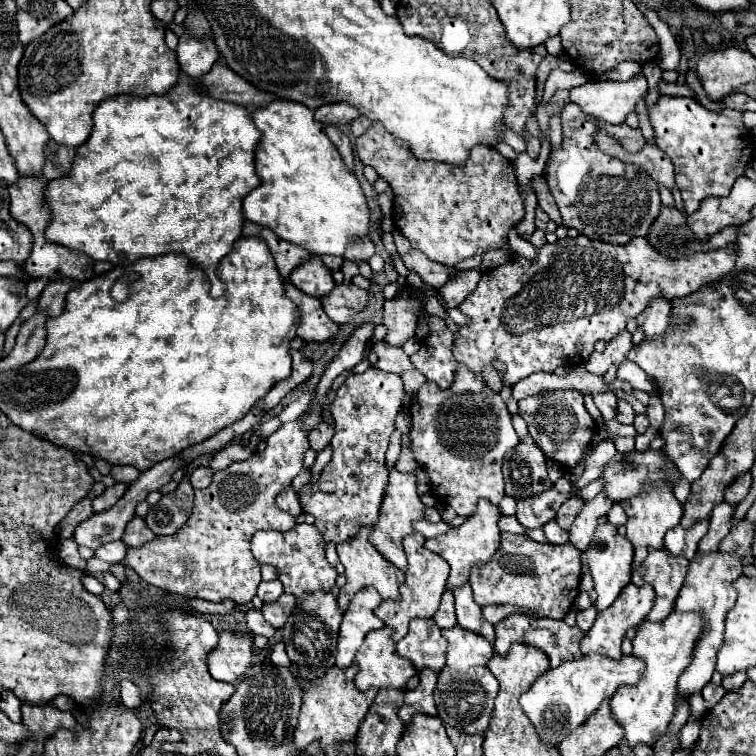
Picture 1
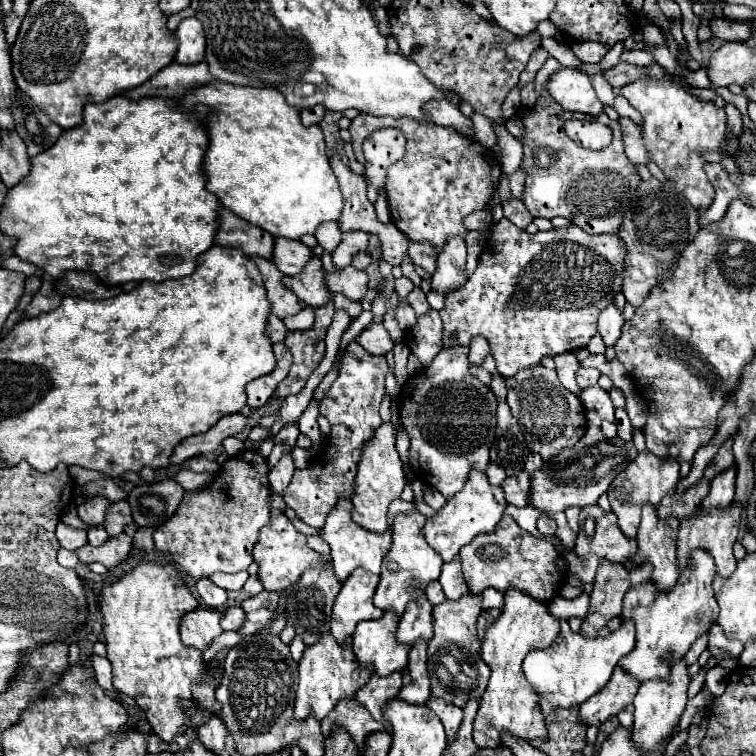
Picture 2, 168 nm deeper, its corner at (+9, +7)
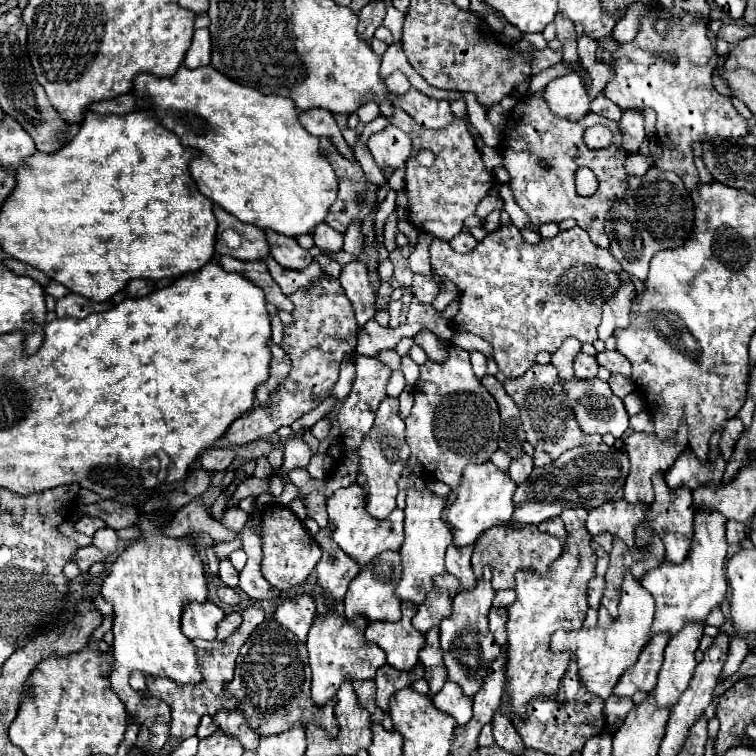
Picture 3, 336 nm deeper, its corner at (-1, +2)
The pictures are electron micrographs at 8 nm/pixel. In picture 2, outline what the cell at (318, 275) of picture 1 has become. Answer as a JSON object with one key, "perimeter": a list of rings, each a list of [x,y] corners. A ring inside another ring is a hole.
{"perimeter":[[[282,236],[274,238],[274,252],[272,262],[276,268],[286,276],[296,276],[302,272],[306,262],[310,260],[312,252],[300,240],[286,240]]]}

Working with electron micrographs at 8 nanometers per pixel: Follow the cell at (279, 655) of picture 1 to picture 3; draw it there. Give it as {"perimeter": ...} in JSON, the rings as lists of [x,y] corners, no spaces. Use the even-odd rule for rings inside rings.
{"perimeter":[[[298,595],[294,599],[284,601],[276,609],[274,617],[282,627],[292,631],[300,643],[306,643],[306,635],[312,627],[314,613],[316,613],[316,607],[312,603],[312,597],[310,595]]]}

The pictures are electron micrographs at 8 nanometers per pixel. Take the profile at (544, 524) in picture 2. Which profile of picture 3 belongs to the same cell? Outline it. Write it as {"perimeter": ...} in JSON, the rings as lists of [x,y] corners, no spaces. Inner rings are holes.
{"perimeter":[[[556,517],[556,519],[548,519],[548,521],[542,521],[542,523],[538,525],[538,529],[540,529],[542,533],[548,533],[548,535],[558,537],[560,541],[566,541],[566,527],[564,527],[564,523],[562,523],[560,517]]]}

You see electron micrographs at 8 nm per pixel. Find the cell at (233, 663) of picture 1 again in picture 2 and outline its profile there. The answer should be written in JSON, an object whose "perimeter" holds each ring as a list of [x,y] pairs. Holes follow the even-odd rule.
{"perimeter":[[[196,608],[180,620],[180,636],[186,646],[194,646],[204,650],[212,644],[212,640],[222,634],[220,628],[220,612],[214,608]]]}

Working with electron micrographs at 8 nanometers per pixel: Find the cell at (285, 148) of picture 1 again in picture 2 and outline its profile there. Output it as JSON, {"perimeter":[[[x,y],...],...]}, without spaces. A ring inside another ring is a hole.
{"perimeter":[[[214,80],[186,92],[182,98],[178,98],[178,102],[186,106],[186,112],[198,104],[210,108],[210,114],[204,120],[206,132],[210,136],[210,146],[204,156],[206,190],[210,190],[224,208],[270,232],[272,236],[294,240],[302,238],[304,234],[314,234],[322,222],[338,220],[338,214],[342,212],[342,194],[338,190],[334,172],[330,170],[322,130],[320,126],[302,126],[300,112],[294,110],[294,106],[288,106],[278,90],[234,86]]]}

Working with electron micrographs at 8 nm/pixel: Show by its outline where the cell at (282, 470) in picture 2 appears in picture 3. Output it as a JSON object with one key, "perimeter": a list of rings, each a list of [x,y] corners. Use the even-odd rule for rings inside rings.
{"perimeter":[[[288,439],[284,445],[286,453],[284,453],[284,473],[292,471],[292,469],[300,469],[300,467],[308,467],[308,461],[312,457],[310,449],[306,447],[306,443],[302,439]]]}

